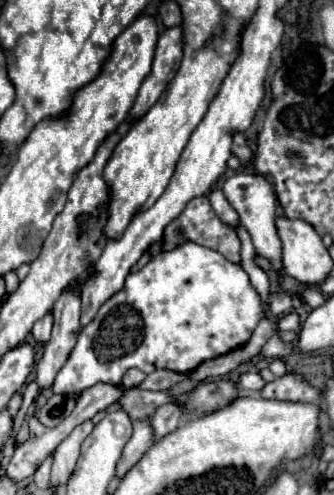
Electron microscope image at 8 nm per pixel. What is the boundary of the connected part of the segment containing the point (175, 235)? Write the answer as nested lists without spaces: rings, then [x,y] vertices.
[[[199,196],[197,200],[191,200],[187,204],[185,212],[177,220],[173,220],[173,224],[169,224],[169,228],[165,228],[165,244],[163,244],[165,250],[173,250],[183,242],[195,242],[195,244],[201,244],[201,246],[209,246],[211,250],[221,252],[227,260],[239,262],[241,244],[239,244],[237,232],[233,228],[229,228],[227,224],[221,224],[221,220],[213,212],[207,196]]]

